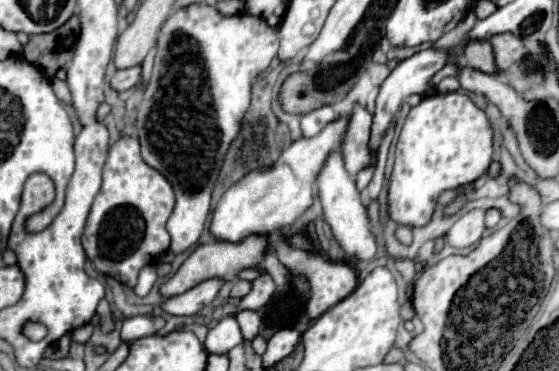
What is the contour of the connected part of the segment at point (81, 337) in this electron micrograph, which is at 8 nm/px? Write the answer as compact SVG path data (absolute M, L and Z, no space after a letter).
M85 324L85 326L77 328L77 330L73 330L73 332L71 332L71 340L73 340L73 342L79 342L79 344L87 344L87 342L91 340L93 328L95 328L93 324Z

